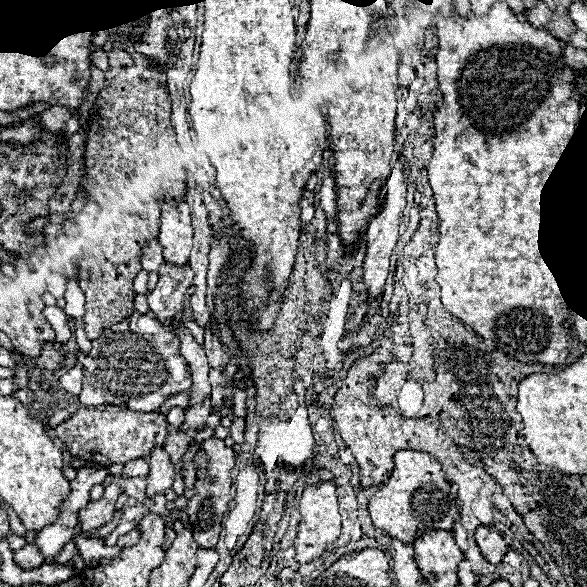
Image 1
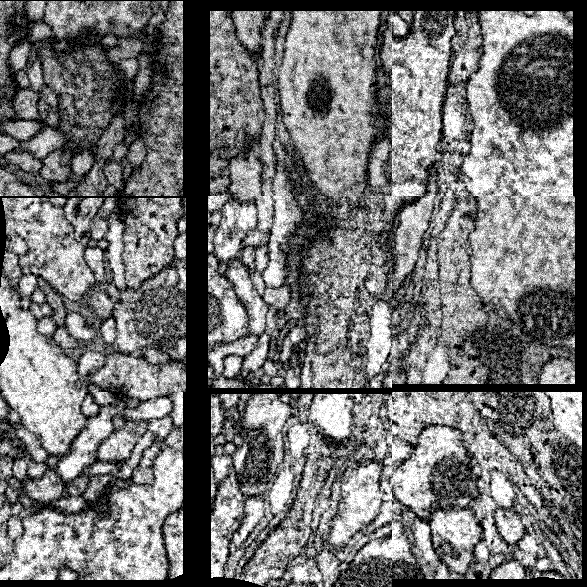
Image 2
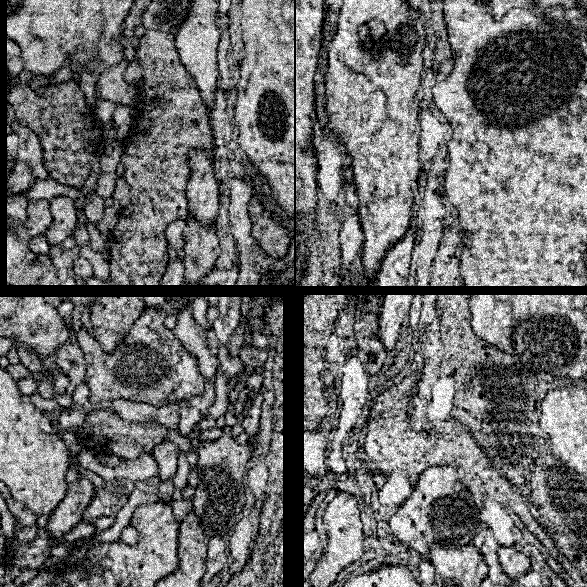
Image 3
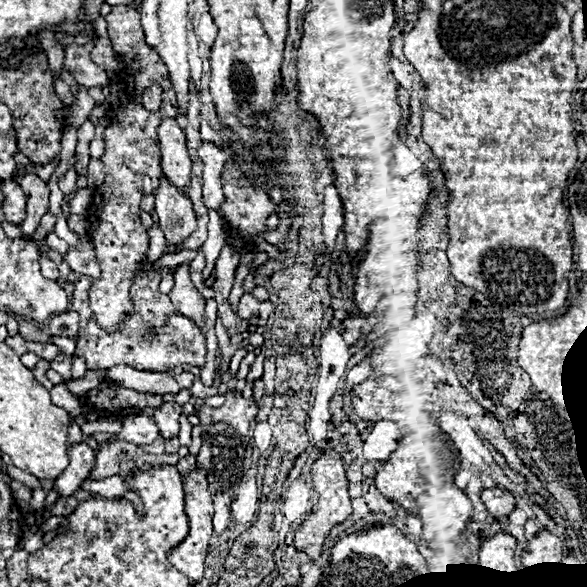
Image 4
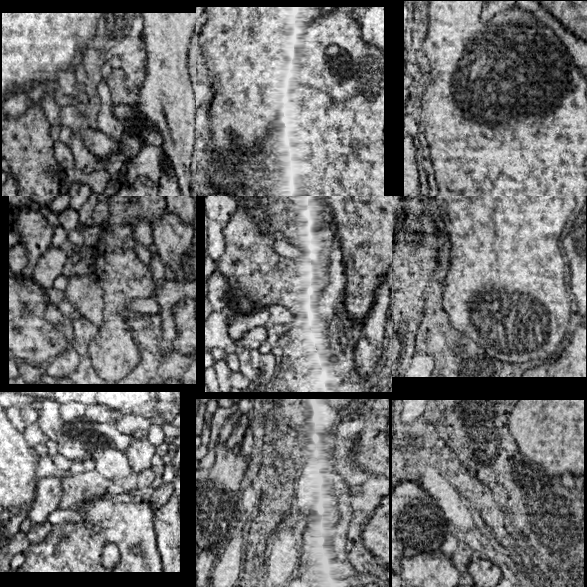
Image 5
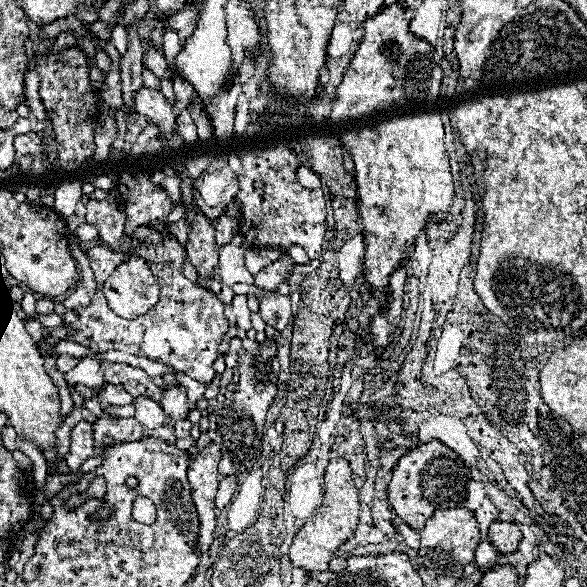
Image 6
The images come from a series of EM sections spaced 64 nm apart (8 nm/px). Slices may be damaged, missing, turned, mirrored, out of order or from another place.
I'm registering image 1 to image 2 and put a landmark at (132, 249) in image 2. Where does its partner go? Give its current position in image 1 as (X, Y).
(92, 304)

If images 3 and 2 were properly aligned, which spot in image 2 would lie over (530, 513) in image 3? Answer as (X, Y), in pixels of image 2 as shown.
(530, 479)

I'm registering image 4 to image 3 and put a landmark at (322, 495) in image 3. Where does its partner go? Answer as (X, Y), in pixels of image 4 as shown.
(306, 454)

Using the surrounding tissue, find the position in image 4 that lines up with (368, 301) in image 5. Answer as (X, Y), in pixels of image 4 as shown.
(366, 252)

